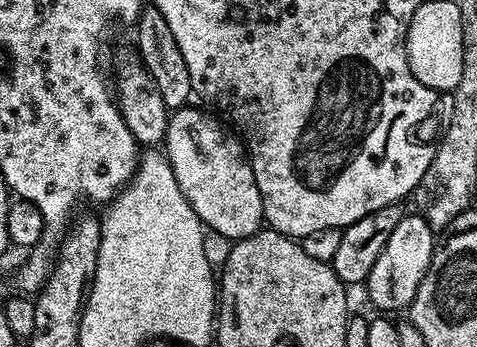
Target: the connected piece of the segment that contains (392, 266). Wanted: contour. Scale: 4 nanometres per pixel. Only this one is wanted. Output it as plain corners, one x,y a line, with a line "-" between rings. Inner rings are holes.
405,213
404,218
398,220
398,228
390,232
390,240
386,240
378,260
374,260
374,268
370,268
366,289
368,289
369,300
380,309
377,311
407,311
430,268
430,260
437,248
438,238
423,213
415,213

